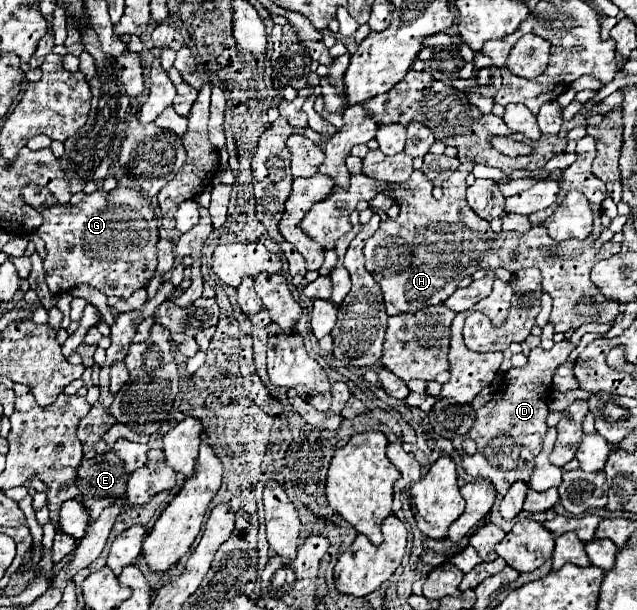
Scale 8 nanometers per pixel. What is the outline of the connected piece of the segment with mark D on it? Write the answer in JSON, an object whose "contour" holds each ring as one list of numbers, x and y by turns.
{"contour":[[566,339,562,343,556,343,548,351,536,347,530,351,528,363,524,367,510,369,506,373,494,397,476,411,478,415,474,429,468,431,468,437,474,441,478,437,496,437,496,435,500,437,492,439,484,447,478,447,474,455,462,455,462,467,468,471,468,475,472,475,474,479,490,479,490,483,496,487,500,495,506,495,506,491,514,481,528,483,534,467,534,457,536,453,540,453,542,439,548,429,546,417,548,417,548,397,552,391,552,375,556,367,568,359,574,347,575,345]]}

